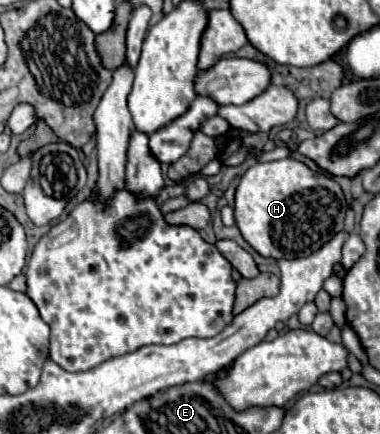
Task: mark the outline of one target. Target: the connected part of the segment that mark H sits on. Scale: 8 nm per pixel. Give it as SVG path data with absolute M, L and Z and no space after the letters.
M295 158L253 164L239 180L235 194L235 222L243 238L269 258L301 258L317 252L343 230L347 202L333 176L313 172Z

